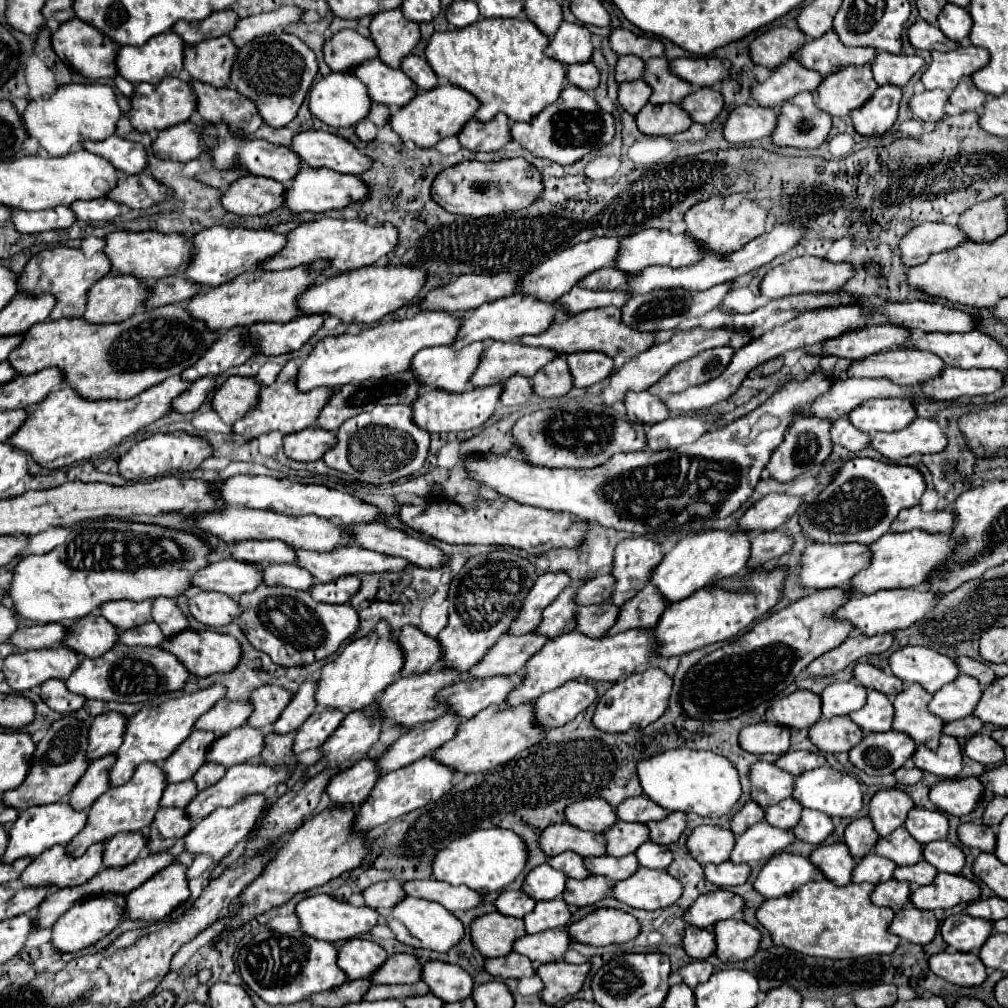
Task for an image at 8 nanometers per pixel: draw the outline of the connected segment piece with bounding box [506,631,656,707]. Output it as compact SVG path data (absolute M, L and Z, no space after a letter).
M578 631L560 635L558 639L550 639L546 647L534 653L528 663L524 665L520 677L522 683L516 685L506 703L516 707L522 703L536 701L542 693L558 689L566 681L620 681L644 667L648 667L656 659L654 655L654 641L652 631L626 631L614 637L600 637L600 639L586 639L586 635L578 635Z

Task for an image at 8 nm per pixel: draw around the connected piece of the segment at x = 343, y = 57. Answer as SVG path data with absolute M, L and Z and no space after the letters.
M342 29L330 41L326 41L326 45L324 45L324 57L326 57L326 63L330 65L332 71L354 71L360 63L378 57L378 49L376 49L376 45L374 45L372 39L362 37L358 31L354 31L354 29Z

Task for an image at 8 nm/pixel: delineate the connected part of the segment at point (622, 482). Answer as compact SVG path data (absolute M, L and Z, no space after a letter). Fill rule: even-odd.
M820 373L808 375L804 381L792 381L784 389L780 389L774 397L770 397L764 405L750 411L748 415L736 419L730 425L704 433L698 441L690 445L682 445L678 449L666 451L636 451L636 453L618 453L612 455L602 467L594 469L548 469L548 467L534 467L530 463L520 463L518 459L486 453L486 455L472 455L466 461L466 473L476 483L494 489L498 495L506 499L514 499L522 505L532 505L550 511L570 511L580 519L600 523L602 527L612 527L618 531L628 531L632 535L648 537L648 539L672 539L684 537L692 533L702 533L710 529L710 523L716 519L724 519L738 511L750 497L756 483L762 477L762 471L770 459L770 451L778 447L786 427L794 419L794 411L802 403L810 403L826 391L830 379Z

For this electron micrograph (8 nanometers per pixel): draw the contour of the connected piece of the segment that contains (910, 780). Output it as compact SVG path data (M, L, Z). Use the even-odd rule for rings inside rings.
M900 767L900 769L894 773L894 777L896 777L896 781L902 783L902 785L914 785L914 783L918 783L918 781L922 779L922 771L920 771L918 767L912 767L912 769Z

